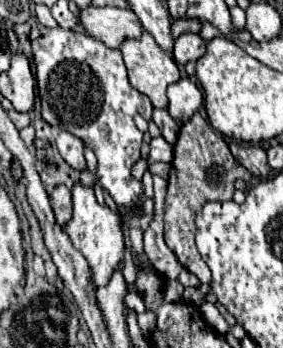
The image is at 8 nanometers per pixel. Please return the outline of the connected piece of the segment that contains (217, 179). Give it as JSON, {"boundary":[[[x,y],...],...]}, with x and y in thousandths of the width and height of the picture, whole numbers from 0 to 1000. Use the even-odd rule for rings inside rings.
{"boundary":[[[689,325],[682,342],[668,342],[668,353],[640,365],[625,411],[611,422],[576,635],[583,635],[590,710],[618,727],[618,739],[654,773],[668,773],[710,813],[731,813],[731,819],[746,813],[746,779],[689,710],[689,687],[682,687],[689,618],[739,578],[816,578],[830,555],[823,526],[837,509],[866,520],[887,514],[880,491],[866,491],[816,445],[788,388],[760,376],[703,325]]]}

